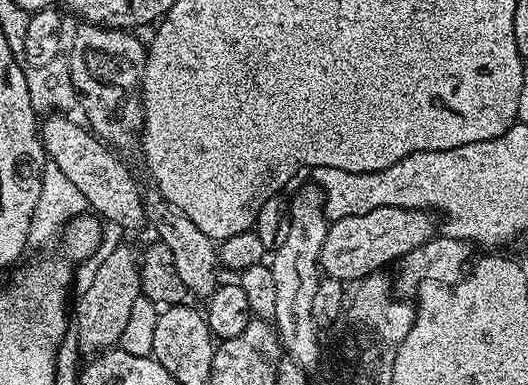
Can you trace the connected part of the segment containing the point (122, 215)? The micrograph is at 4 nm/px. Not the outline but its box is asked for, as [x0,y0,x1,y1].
[40,112,148,230]

